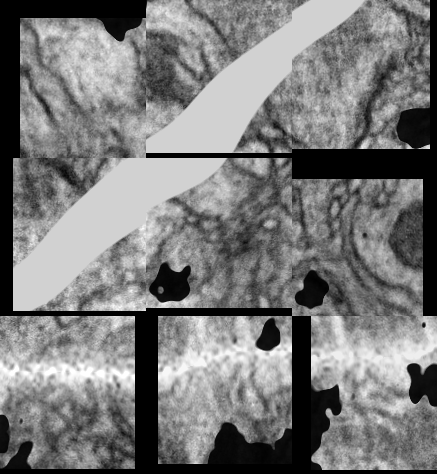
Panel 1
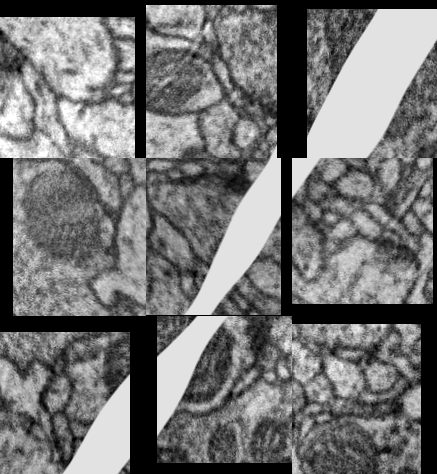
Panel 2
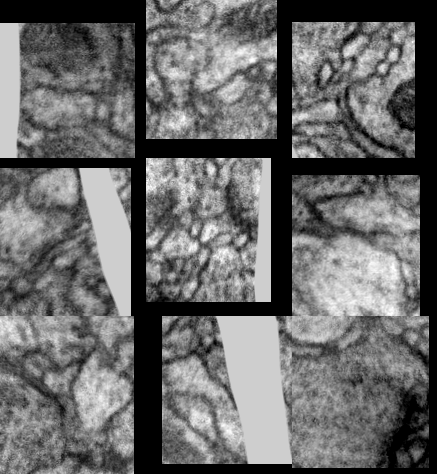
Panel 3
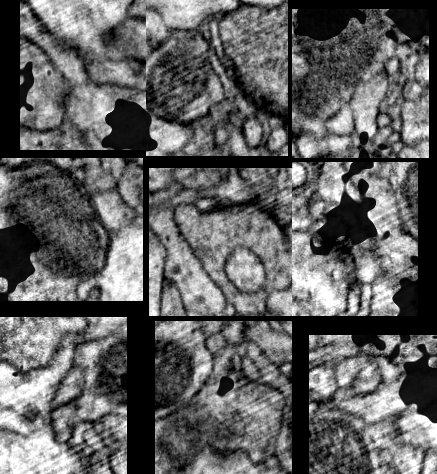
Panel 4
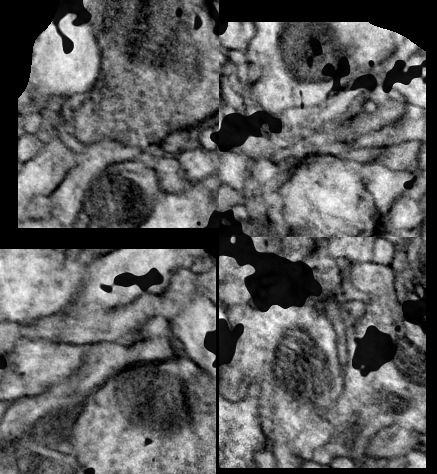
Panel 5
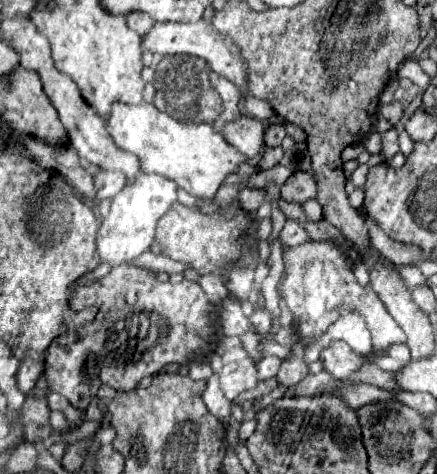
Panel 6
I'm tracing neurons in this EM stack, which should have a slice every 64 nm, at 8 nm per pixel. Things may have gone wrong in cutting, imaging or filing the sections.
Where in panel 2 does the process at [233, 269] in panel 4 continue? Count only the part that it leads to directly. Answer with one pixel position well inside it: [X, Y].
[350, 294]

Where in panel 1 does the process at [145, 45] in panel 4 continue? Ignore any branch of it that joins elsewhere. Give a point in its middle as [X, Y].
[171, 16]

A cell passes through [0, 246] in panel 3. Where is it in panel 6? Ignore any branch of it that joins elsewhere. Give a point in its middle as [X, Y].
[197, 158]

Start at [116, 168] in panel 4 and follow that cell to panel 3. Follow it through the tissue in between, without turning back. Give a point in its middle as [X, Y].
[59, 384]

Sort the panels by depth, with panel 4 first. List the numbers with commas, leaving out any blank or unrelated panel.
4, 2, 5, 6, 1, 3

